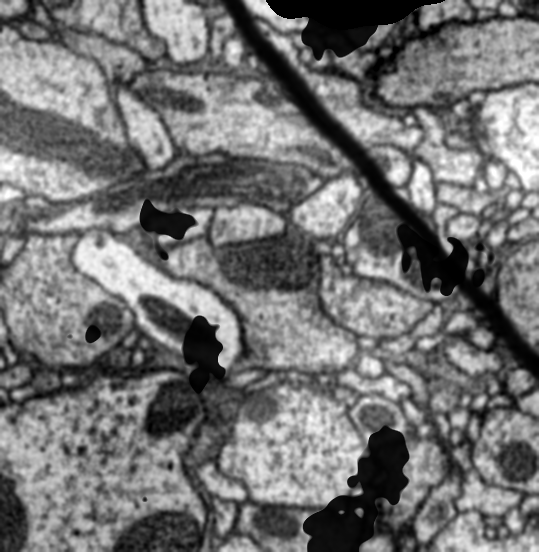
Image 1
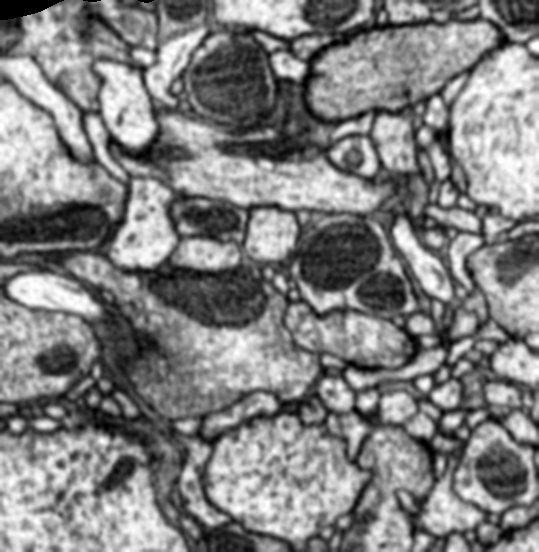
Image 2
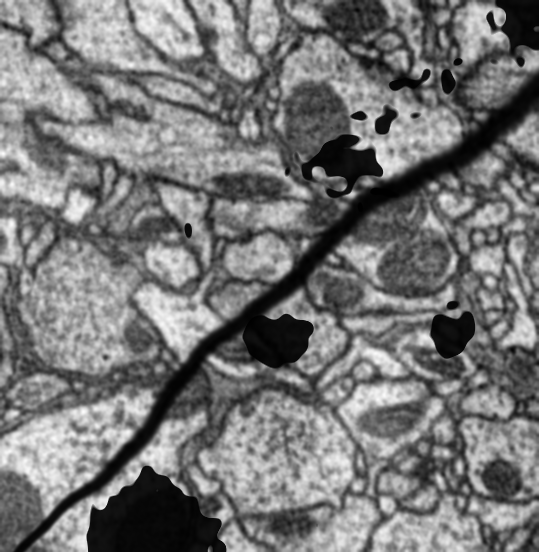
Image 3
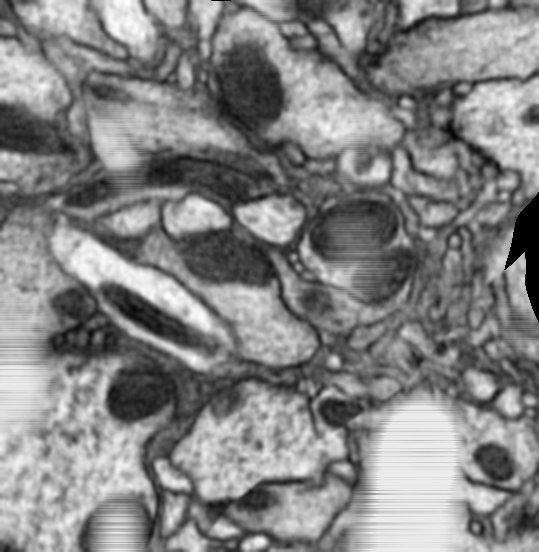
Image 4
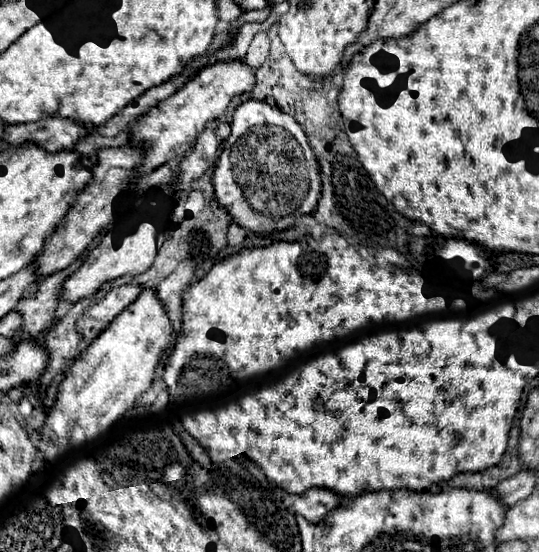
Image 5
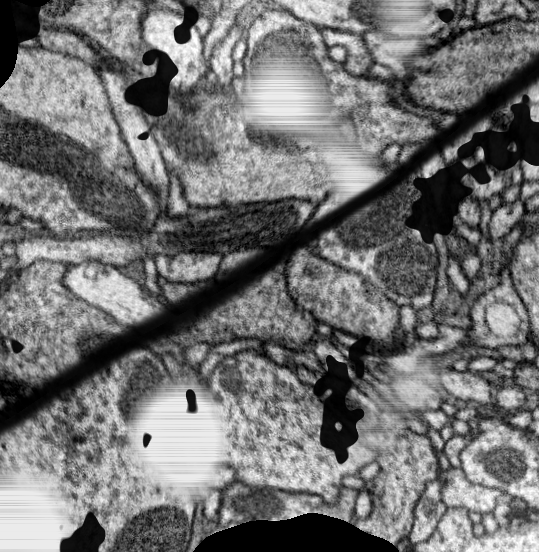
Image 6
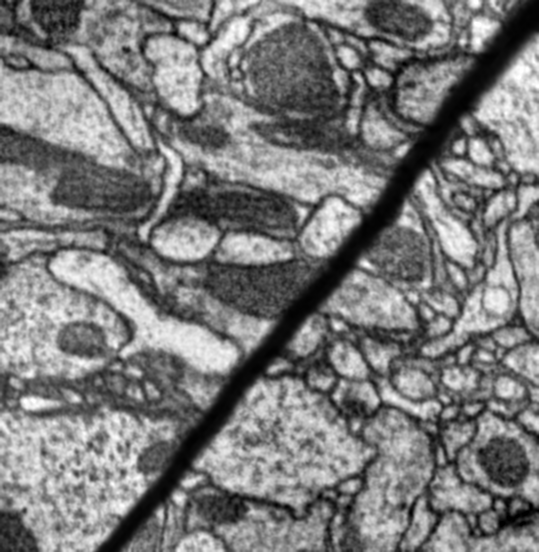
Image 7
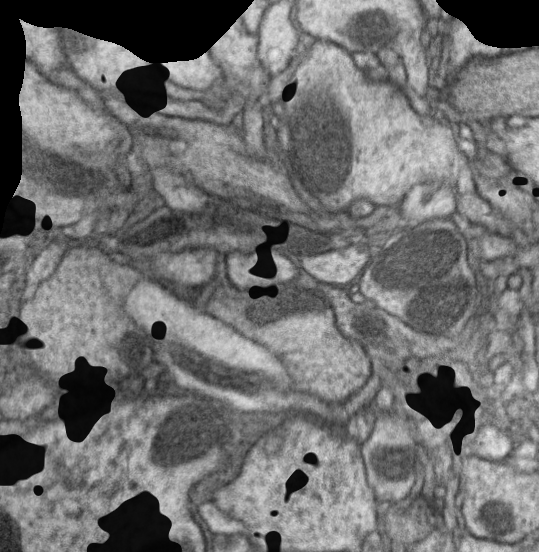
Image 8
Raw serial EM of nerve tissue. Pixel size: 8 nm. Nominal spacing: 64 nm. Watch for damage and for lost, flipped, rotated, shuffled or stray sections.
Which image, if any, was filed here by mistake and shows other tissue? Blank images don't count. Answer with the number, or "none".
5

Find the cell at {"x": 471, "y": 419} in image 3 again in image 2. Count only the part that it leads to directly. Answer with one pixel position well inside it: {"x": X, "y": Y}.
{"x": 496, "y": 474}

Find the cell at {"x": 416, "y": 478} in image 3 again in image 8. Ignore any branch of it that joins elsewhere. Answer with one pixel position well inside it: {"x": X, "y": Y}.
{"x": 421, "y": 519}

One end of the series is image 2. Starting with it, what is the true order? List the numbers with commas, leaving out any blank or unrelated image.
2, 7, 6, 1, 4, 8, 3

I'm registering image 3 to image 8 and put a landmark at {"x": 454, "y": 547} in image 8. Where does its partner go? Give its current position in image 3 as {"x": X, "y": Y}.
{"x": 458, "y": 506}

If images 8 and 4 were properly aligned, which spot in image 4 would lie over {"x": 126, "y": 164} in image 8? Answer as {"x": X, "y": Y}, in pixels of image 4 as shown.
{"x": 65, "y": 121}

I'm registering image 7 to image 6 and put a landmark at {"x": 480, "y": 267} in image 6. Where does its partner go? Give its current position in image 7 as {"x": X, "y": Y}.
{"x": 475, "y": 248}

